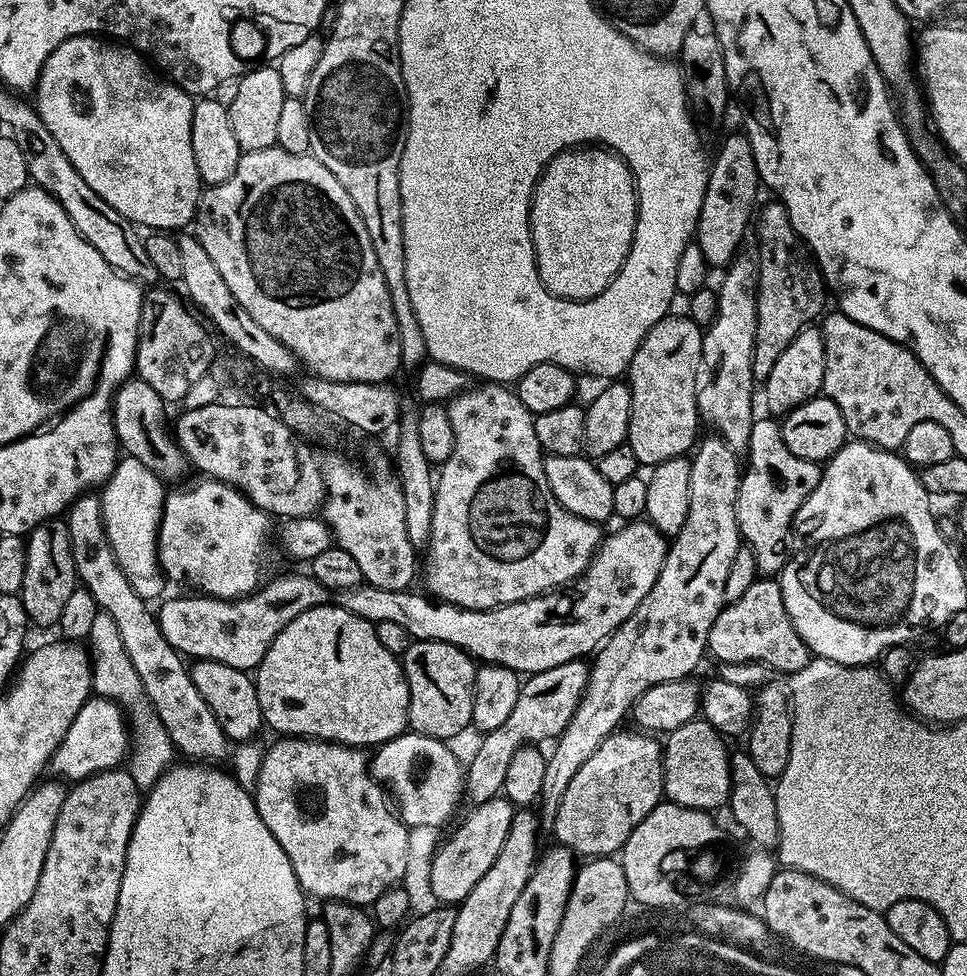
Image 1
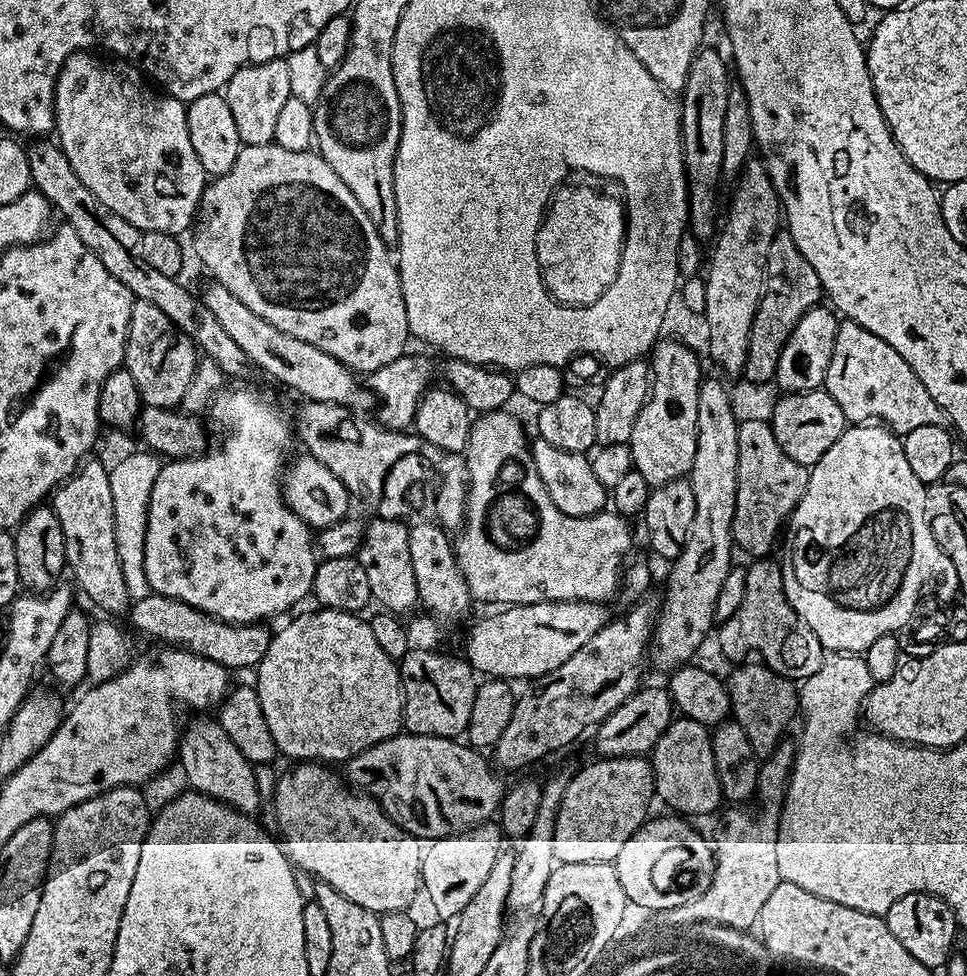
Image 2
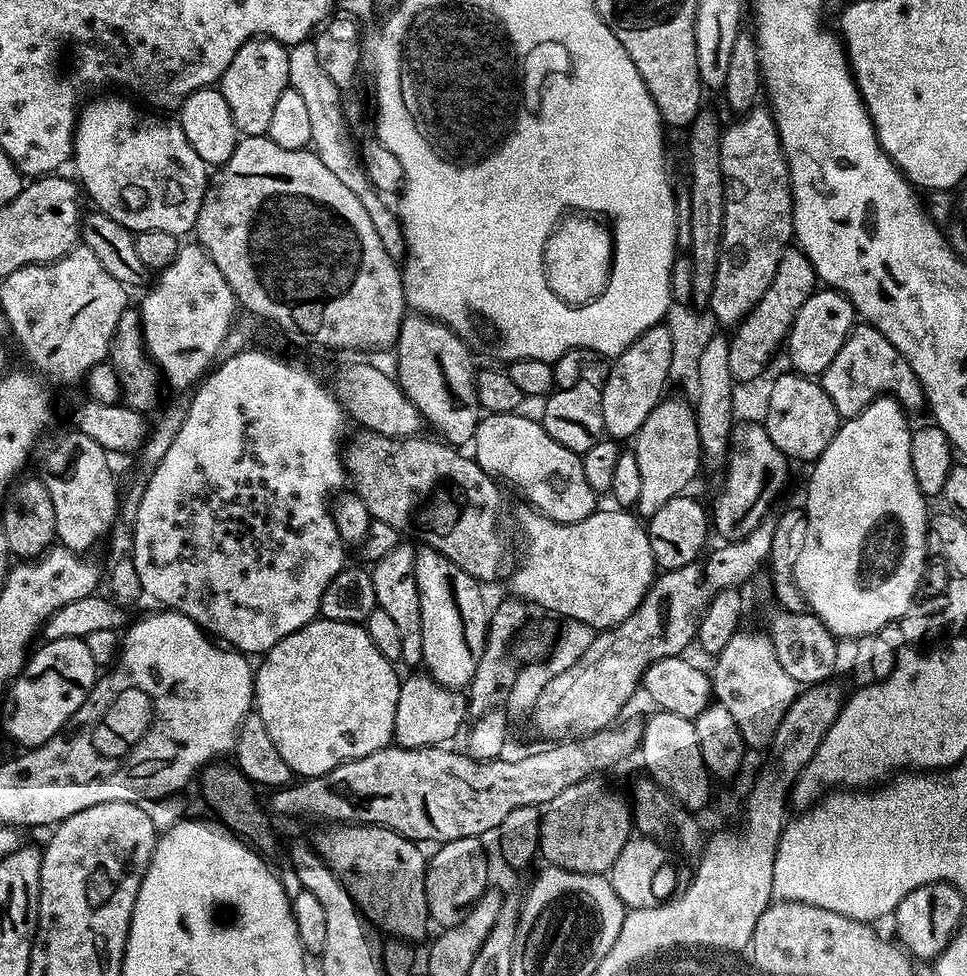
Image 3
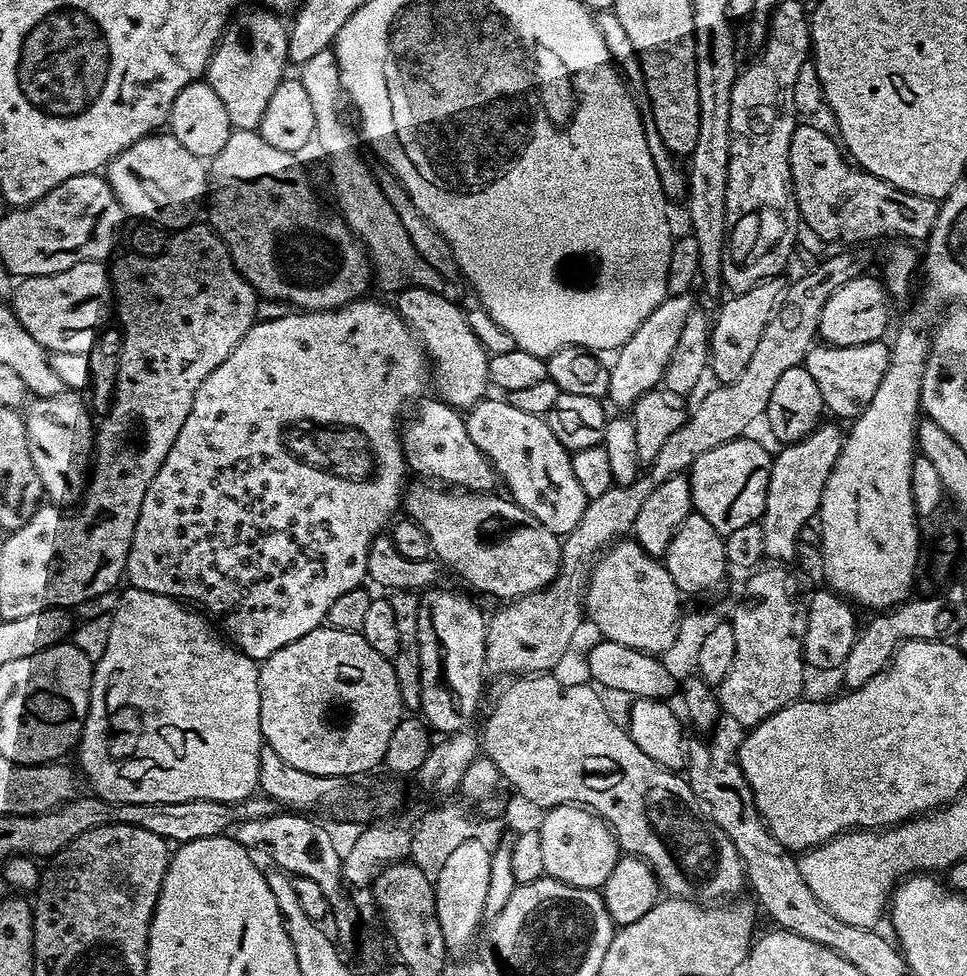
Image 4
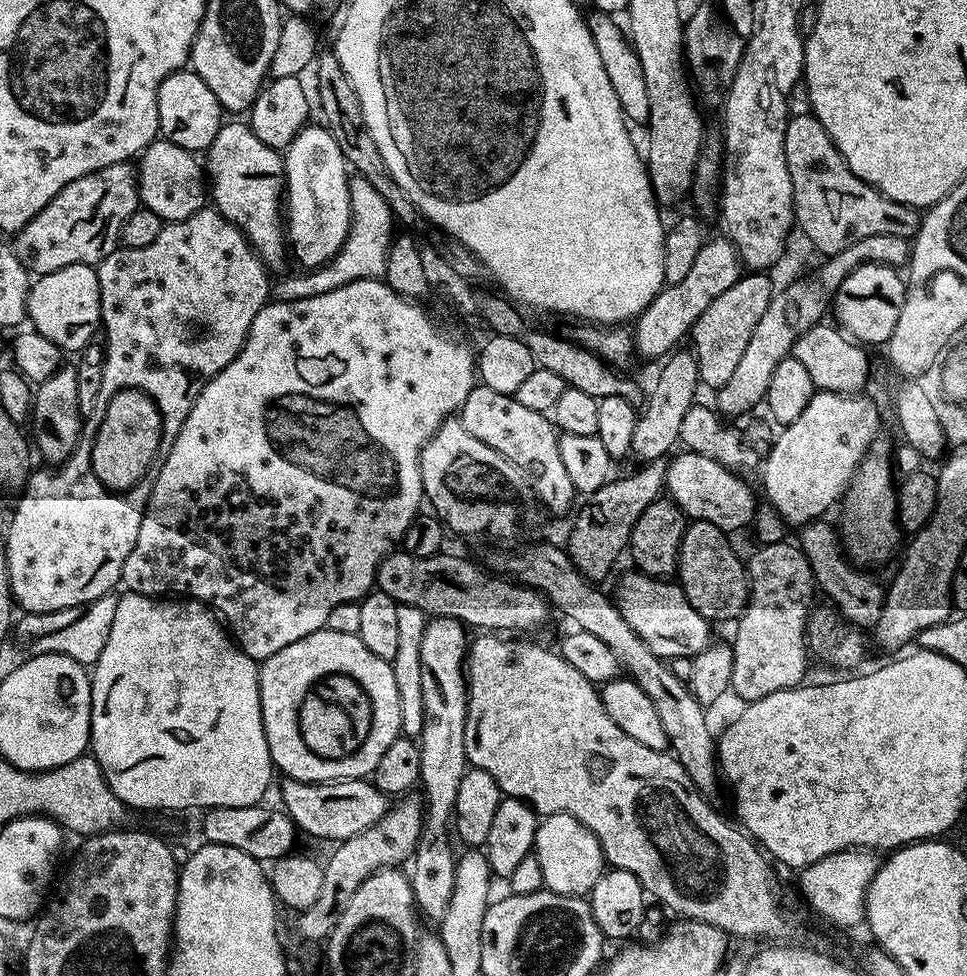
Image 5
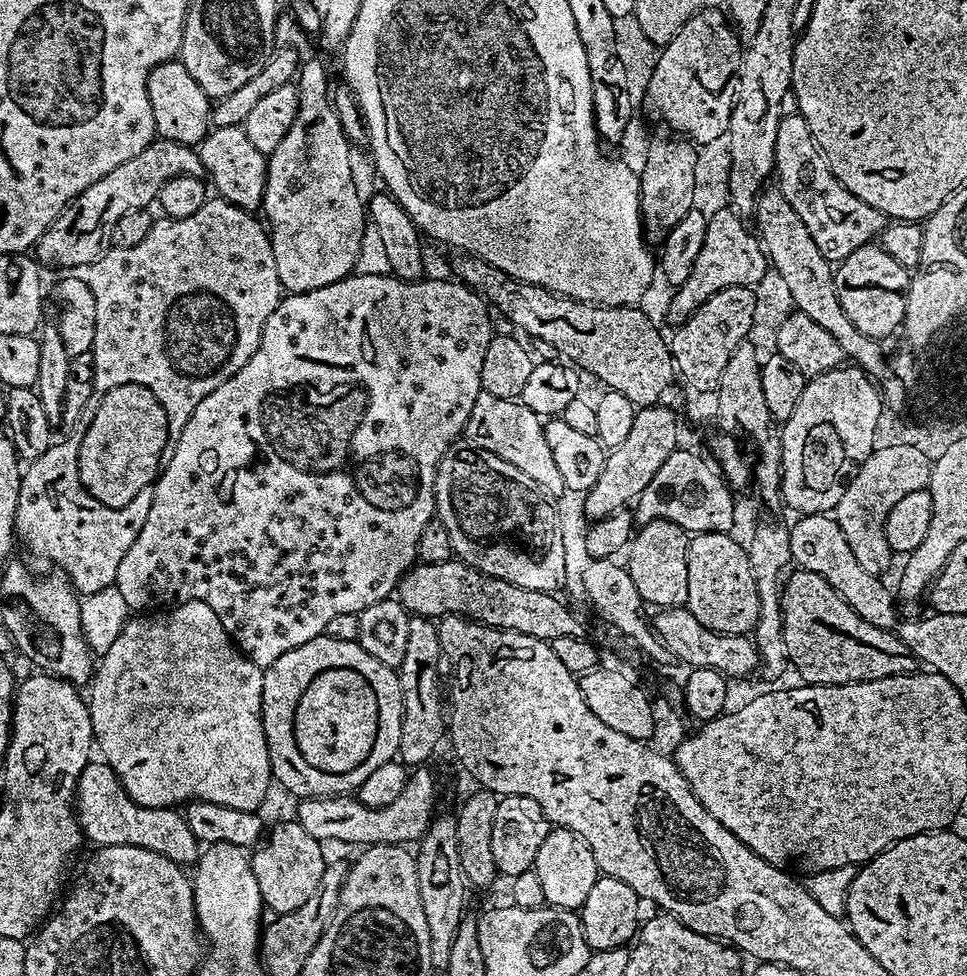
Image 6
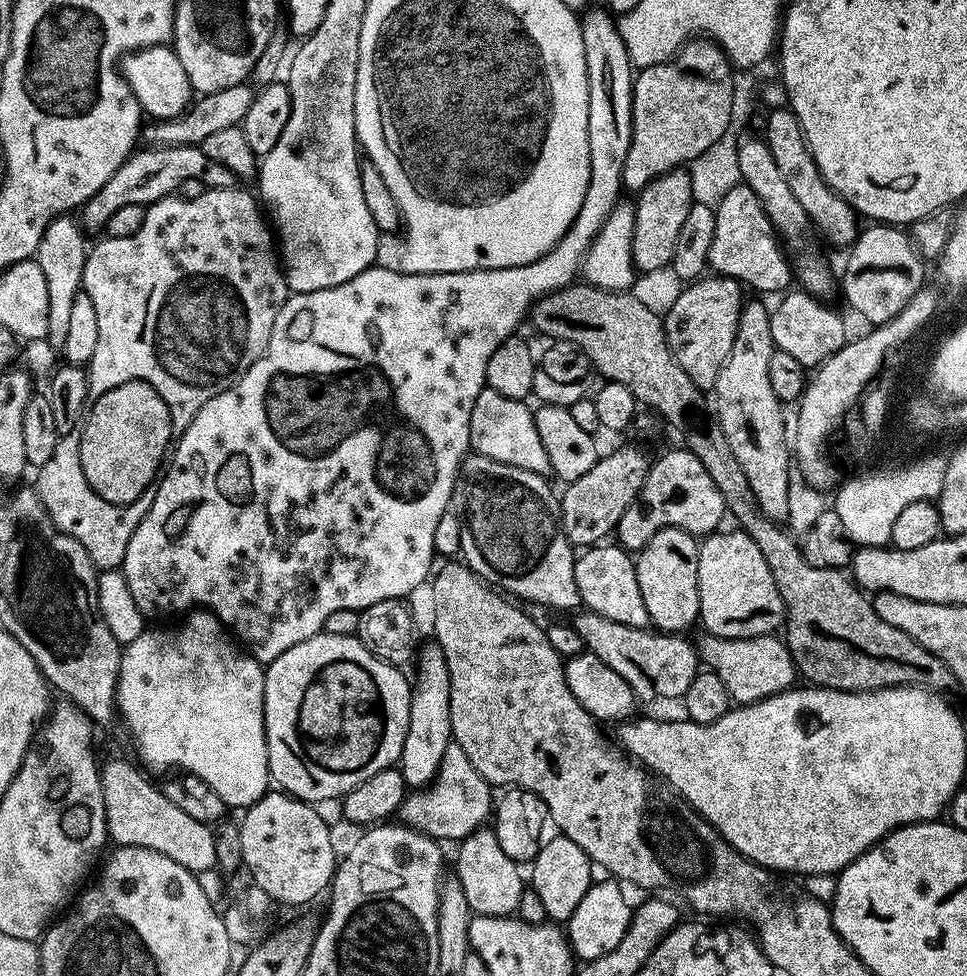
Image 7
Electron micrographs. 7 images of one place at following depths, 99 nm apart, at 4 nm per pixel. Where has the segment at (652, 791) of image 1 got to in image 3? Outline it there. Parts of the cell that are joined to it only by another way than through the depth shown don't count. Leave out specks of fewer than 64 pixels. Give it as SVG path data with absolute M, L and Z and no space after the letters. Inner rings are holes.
M589 778L562 790L558 798L554 798L546 805L543 805L540 817L540 850L539 855L545 856L547 863L553 868L565 868L571 872L582 874L611 873L618 854L622 854L622 846L630 839L634 832L634 821L632 810L627 799L624 800L616 792L603 788L599 779Z

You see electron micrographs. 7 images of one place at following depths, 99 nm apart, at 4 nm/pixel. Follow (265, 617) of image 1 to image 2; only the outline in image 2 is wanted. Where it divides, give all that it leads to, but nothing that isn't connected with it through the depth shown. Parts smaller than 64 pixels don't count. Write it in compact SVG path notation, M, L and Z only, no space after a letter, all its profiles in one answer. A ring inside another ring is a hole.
M151 595L135 601L130 608L132 624L148 636L156 640L164 640L165 645L193 652L212 662L218 662L223 668L255 669L260 659L266 654L273 633L267 632L263 623L259 624L227 624L216 620L202 610L194 610L194 606L186 606L186 602L178 602L174 598Z

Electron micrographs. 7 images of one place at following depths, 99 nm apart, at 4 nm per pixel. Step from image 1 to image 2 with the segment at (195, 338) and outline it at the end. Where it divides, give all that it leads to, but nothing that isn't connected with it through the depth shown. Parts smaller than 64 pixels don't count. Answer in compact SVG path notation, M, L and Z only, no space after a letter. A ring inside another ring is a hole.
M133 299L122 366L130 378L134 378L134 386L138 386L138 394L145 405L159 408L179 406L182 394L186 394L190 386L190 378L194 378L197 359L198 349L192 339L162 314L154 302Z

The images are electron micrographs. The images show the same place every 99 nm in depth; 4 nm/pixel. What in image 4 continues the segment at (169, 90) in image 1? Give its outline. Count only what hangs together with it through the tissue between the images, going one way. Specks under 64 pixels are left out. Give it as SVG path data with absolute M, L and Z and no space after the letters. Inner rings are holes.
M153 134L134 142L106 165L106 179L129 217L161 226L179 225L184 215L205 199L208 168L201 157L190 154L171 134Z

